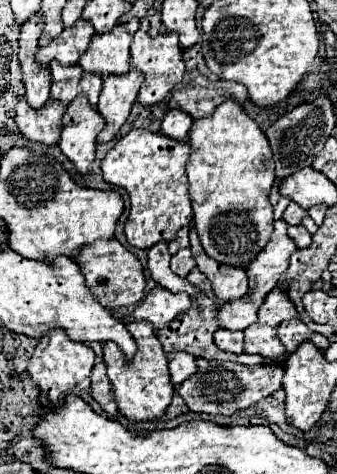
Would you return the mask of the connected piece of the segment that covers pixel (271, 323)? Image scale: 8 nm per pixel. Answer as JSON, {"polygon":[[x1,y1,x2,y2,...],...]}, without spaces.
{"polygon":[[274,289,272,293,268,293,266,301,258,309,258,321,244,331,244,353,262,355,270,361,280,361,286,355,286,349,278,339,278,325,280,321,294,315,298,315,296,307,282,289]]}

